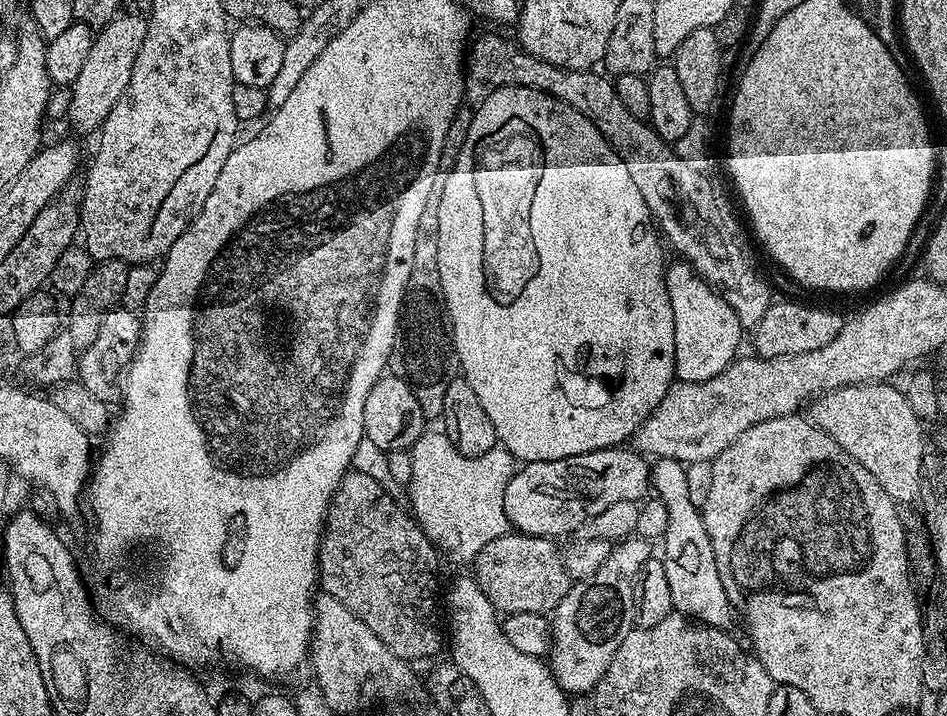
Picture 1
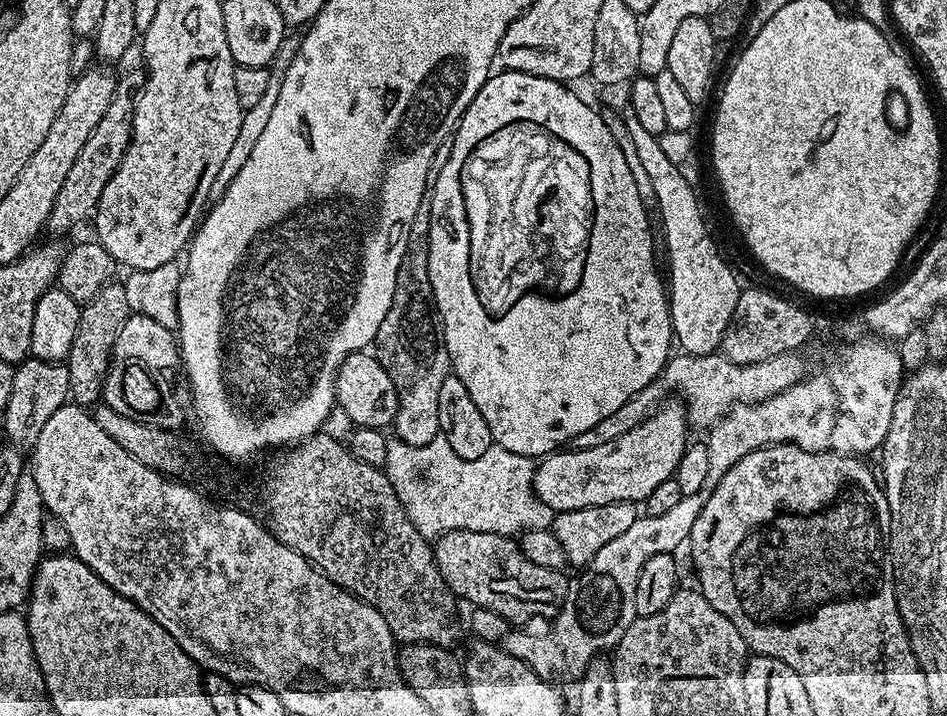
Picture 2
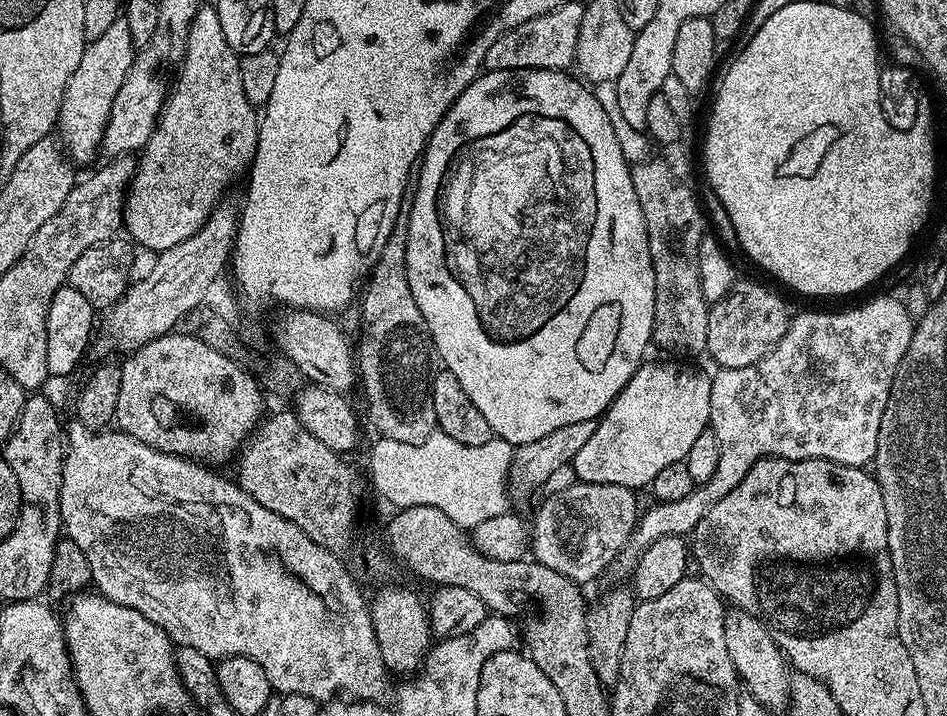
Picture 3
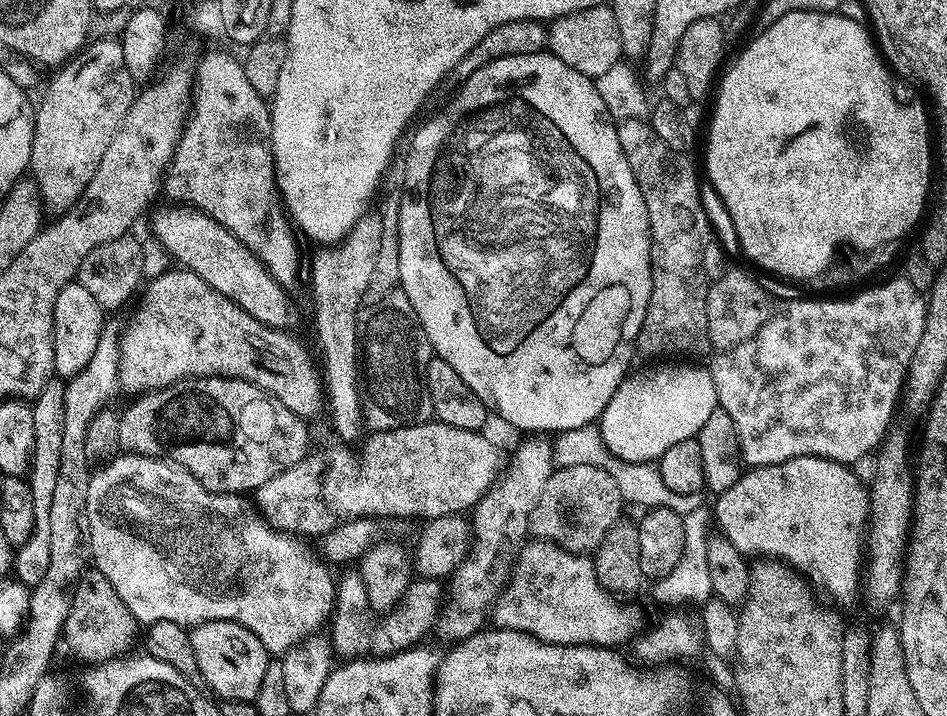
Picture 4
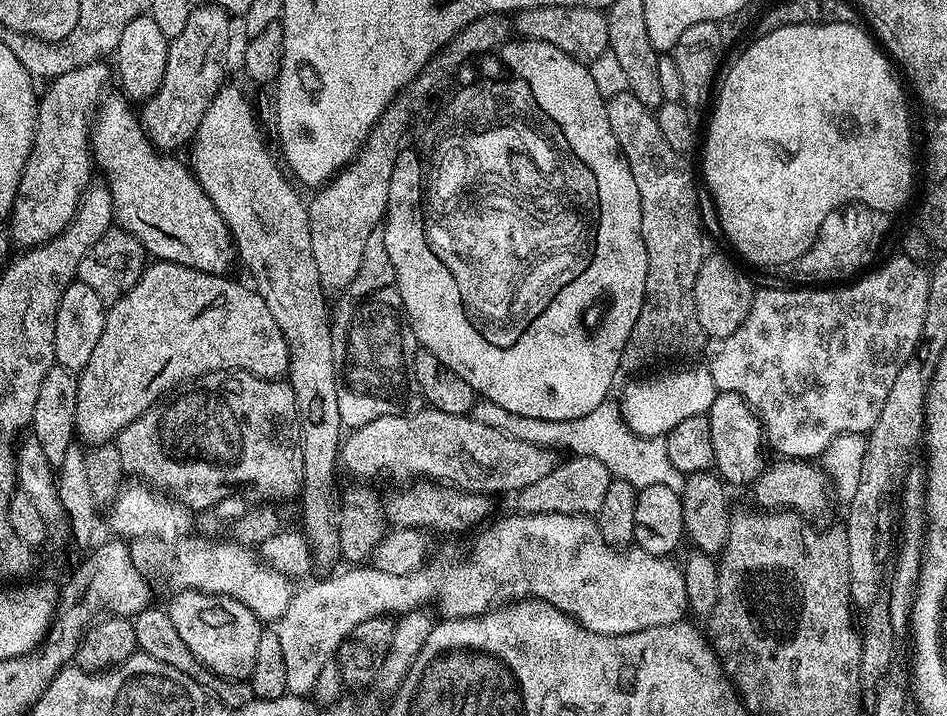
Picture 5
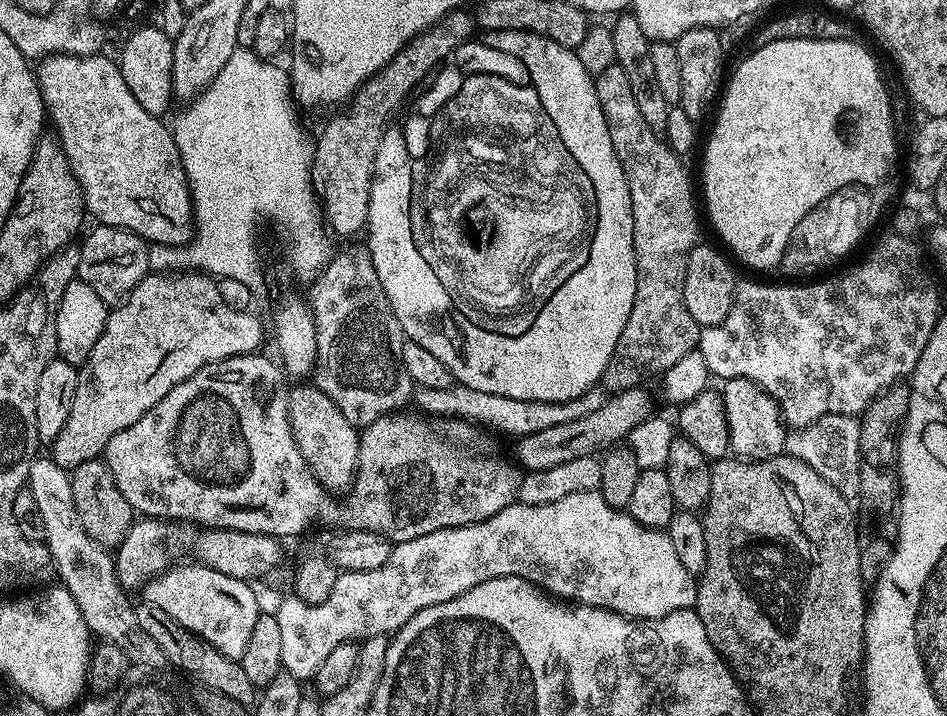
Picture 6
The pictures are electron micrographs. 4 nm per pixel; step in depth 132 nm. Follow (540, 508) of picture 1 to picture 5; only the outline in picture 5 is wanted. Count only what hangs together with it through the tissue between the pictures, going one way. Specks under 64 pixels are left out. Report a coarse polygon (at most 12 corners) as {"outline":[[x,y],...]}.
{"outline":[[707,367],[632,378],[625,426],[666,437],[703,416],[718,391]]}

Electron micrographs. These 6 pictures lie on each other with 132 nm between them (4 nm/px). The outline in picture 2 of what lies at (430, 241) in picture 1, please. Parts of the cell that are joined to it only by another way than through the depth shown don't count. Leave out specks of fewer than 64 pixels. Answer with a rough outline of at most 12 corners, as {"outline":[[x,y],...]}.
{"outline":[[409,239],[374,355],[398,394],[395,439],[441,435],[452,363],[430,307],[428,250]]}

